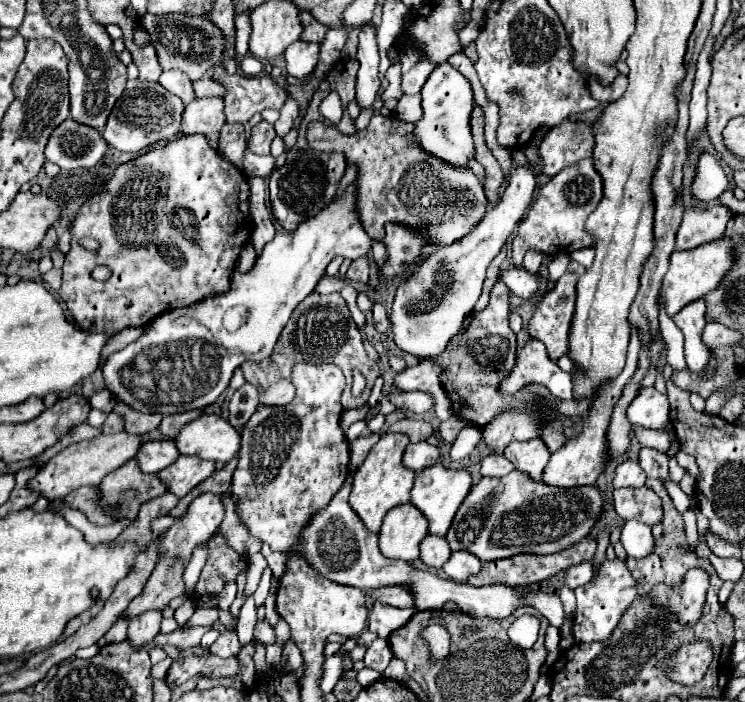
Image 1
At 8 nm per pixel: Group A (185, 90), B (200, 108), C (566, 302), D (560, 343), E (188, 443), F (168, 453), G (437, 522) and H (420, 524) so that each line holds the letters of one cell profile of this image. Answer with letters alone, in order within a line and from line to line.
A
B
C D
E
F
G
H

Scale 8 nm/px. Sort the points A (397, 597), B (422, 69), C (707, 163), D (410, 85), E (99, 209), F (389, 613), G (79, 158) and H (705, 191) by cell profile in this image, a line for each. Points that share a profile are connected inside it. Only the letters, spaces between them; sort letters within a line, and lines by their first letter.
A
B D
C H
E
F
G

